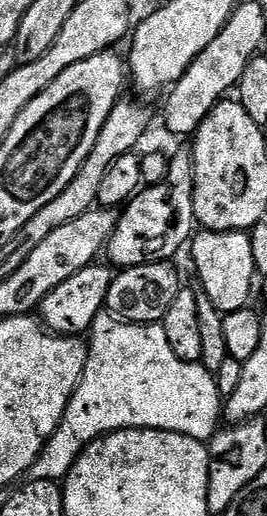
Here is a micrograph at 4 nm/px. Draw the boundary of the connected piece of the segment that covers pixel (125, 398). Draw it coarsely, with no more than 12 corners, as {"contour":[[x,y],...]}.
{"contour":[[109,312],[82,378],[32,464],[65,479],[117,430],[209,443],[218,379],[172,352],[157,322]]}

